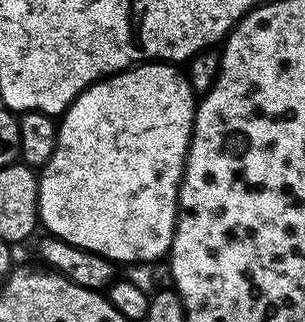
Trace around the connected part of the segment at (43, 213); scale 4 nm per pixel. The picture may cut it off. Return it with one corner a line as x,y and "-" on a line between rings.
139,63
134,67
108,75
84,89
72,101
67,112
62,114
59,125
59,143
51,157
51,165
59,168
63,174
54,173
47,167
38,174
39,178
39,220
42,228
47,228
54,236
88,253
96,253
108,262
149,261
158,262
171,252
171,240
175,234
175,223
179,216
179,187
183,180
183,170
187,164
187,148
191,145
191,135
195,128
195,110
197,93
192,89
186,72
171,63

